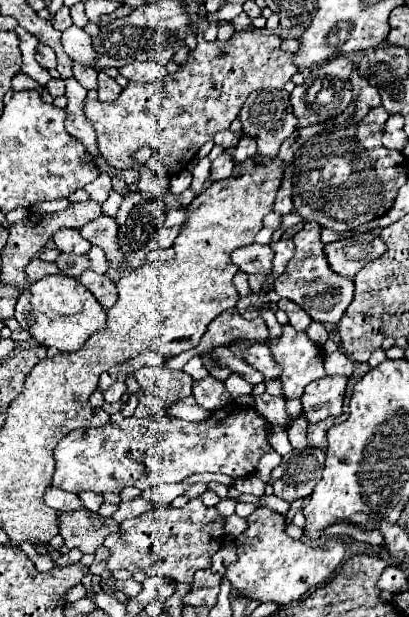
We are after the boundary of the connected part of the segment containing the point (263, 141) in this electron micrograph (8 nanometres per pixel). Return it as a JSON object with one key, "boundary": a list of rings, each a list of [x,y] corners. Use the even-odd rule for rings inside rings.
{"boundary":[[[285,90],[253,92],[243,104],[243,108],[239,112],[239,120],[243,124],[243,134],[257,142],[257,154],[265,156],[265,158],[275,158],[281,142],[285,138],[289,138],[293,134],[293,130],[297,128],[293,108],[289,102],[289,92],[285,92]]]}

